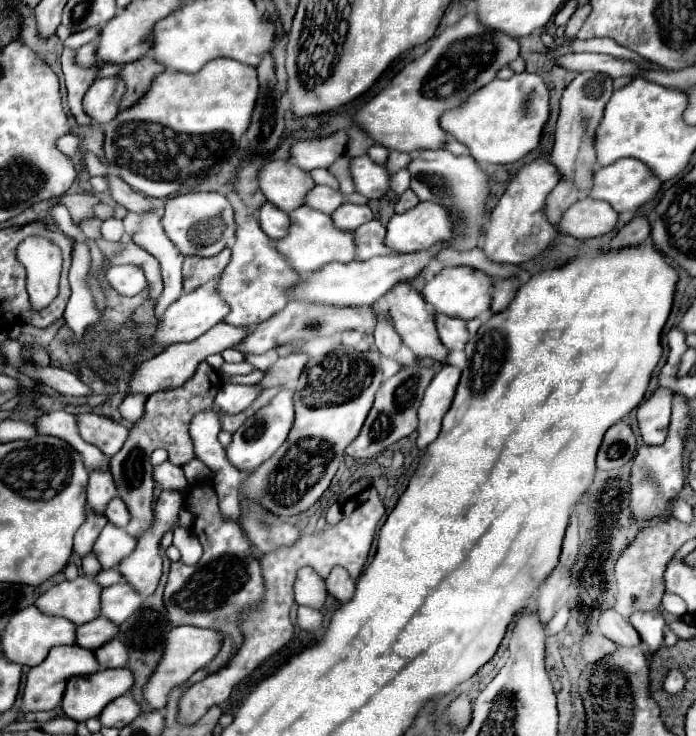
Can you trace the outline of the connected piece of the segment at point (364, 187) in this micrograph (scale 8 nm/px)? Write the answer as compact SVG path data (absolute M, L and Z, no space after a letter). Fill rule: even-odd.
M367 155L351 159L351 175L359 193L367 199L381 199L391 189L391 173L385 165L377 165Z

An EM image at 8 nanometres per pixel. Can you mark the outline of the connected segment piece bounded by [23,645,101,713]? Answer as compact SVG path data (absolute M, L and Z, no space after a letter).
M63 645L63 647L51 649L51 655L47 655L47 659L43 663L39 663L37 667L33 667L27 675L27 685L25 685L25 693L23 693L23 713L55 709L63 699L69 677L91 675L91 673L97 673L99 669L101 669L99 661L91 649L79 647L79 645Z

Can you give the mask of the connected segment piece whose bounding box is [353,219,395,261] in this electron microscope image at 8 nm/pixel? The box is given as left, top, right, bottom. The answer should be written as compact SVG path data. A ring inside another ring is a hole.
M377 219L361 225L357 231L353 231L353 235L357 245L357 261L367 261L377 255L395 255L383 247L383 227Z

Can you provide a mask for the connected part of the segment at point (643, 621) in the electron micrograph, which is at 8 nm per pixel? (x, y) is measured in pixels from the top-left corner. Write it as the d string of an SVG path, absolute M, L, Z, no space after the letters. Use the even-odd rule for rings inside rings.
M653 609L649 613L639 613L639 615L631 615L631 625L635 627L635 631L639 633L641 641L643 641L643 651L647 657L653 657L661 645L663 645L663 637L667 631L665 619L659 613L659 609Z

